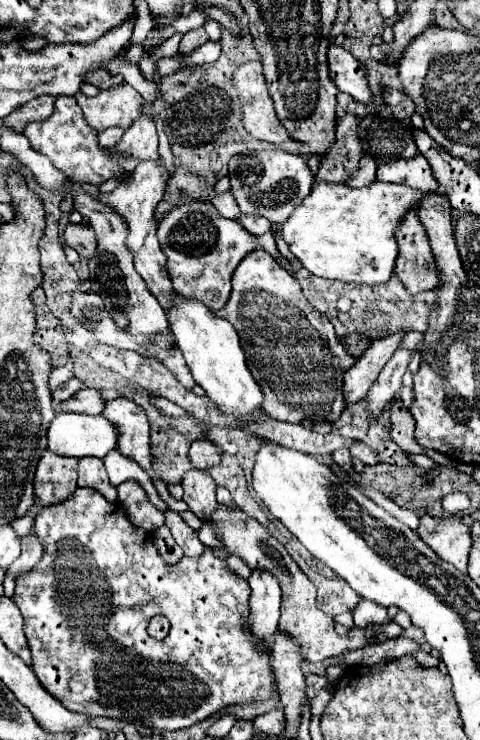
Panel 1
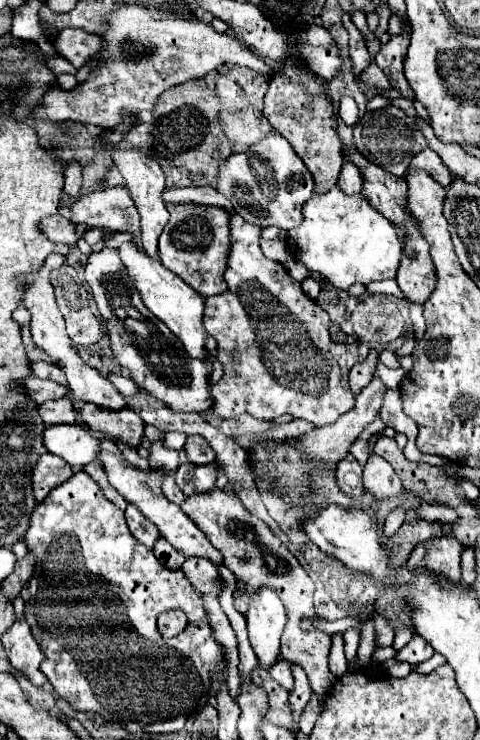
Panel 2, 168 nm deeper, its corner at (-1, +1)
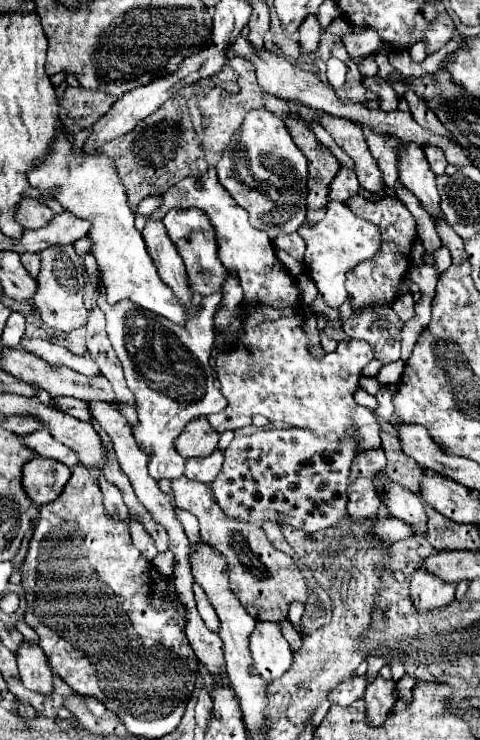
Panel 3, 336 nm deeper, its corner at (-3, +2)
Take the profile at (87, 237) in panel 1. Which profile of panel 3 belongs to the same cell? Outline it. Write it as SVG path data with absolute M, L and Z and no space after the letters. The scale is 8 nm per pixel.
M27 198L19 204L17 218L19 218L19 222L23 222L23 228L27 228L27 230L39 230L39 228L47 226L47 222L51 222L53 216L55 216L55 212L35 198Z

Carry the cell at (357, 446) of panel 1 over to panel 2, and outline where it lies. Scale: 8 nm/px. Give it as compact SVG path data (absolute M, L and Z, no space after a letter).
M371 455L369 461L363 467L363 481L365 489L375 495L375 499L393 499L399 497L405 489L401 485L401 479L393 471L393 467L381 459L379 455Z

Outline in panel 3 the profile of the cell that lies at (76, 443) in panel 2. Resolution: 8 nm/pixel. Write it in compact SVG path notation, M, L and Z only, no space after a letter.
M47 428L37 430L37 432L33 432L33 434L27 434L27 436L23 436L23 440L25 440L27 446L31 446L31 450L35 450L39 456L47 456L47 458L59 460L59 462L63 462L63 464L69 466L69 468L73 468L75 464L79 464L79 456L77 456L69 446L61 444L59 440L55 440Z

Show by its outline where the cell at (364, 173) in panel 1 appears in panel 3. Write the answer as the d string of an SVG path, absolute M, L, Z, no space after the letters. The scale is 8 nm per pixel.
M341 166L341 170L337 172L335 180L331 182L329 188L329 200L339 200L339 202L347 202L349 198L359 194L359 182L357 182L357 174L351 168Z

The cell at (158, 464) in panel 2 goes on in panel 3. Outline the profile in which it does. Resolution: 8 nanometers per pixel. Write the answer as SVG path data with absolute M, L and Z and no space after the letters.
M101 280L97 292L97 306L107 318L109 340L123 364L127 386L137 400L139 424L133 426L133 436L149 458L149 476L155 480L177 480L183 476L185 458L175 450L175 438L193 418L221 412L227 406L223 394L215 388L215 376L211 374L209 364L213 314L222 300L222 292L215 294L215 298L203 298L201 310L187 326L175 326L173 322L131 304L131 300L109 304Z

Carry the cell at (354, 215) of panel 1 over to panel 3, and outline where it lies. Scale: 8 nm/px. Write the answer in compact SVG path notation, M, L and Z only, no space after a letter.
M329 202L327 214L317 224L303 224L299 236L307 244L305 252L305 270L315 280L317 290L323 294L325 302L333 308L339 308L345 302L345 276L359 262L371 260L381 250L381 230L379 226L355 216L345 202Z

